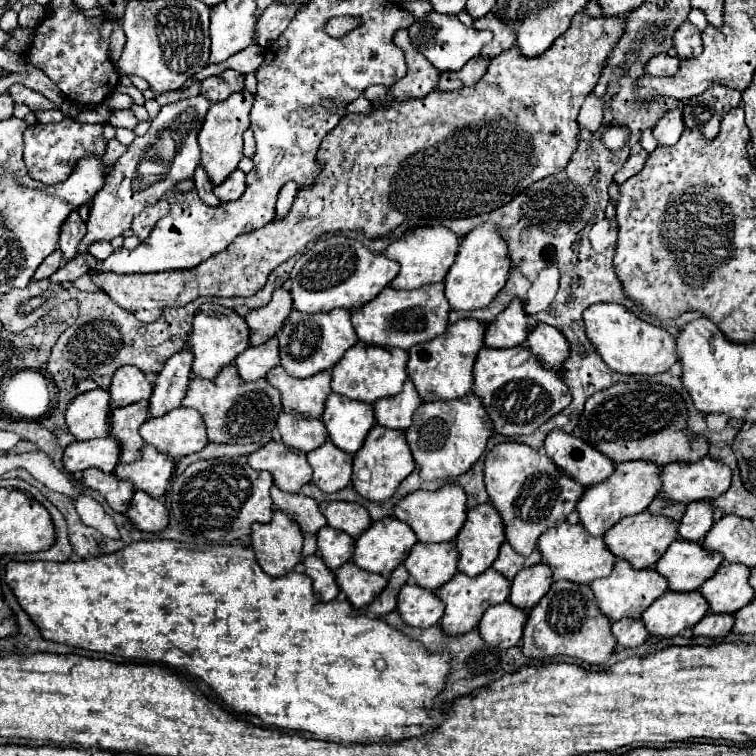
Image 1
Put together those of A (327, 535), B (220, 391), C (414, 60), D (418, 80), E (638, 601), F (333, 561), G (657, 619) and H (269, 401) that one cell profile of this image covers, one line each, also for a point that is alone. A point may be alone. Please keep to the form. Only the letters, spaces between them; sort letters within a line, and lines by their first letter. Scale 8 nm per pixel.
A F
B H
C D
E
G

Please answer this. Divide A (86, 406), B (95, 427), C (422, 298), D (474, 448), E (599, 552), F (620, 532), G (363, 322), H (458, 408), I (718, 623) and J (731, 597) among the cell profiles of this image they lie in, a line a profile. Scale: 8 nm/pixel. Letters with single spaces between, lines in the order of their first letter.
A B
C G
D H
E
F
I
J

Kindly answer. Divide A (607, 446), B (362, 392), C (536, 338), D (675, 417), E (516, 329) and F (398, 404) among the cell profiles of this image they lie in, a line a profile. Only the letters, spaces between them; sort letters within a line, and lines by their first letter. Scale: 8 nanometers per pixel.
A D
B
C
E
F

